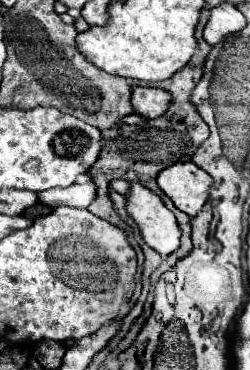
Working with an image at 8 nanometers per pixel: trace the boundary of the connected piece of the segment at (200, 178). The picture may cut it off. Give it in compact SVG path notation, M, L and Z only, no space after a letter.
M192 161L174 163L158 173L158 187L186 215L196 215L208 199L212 177Z

